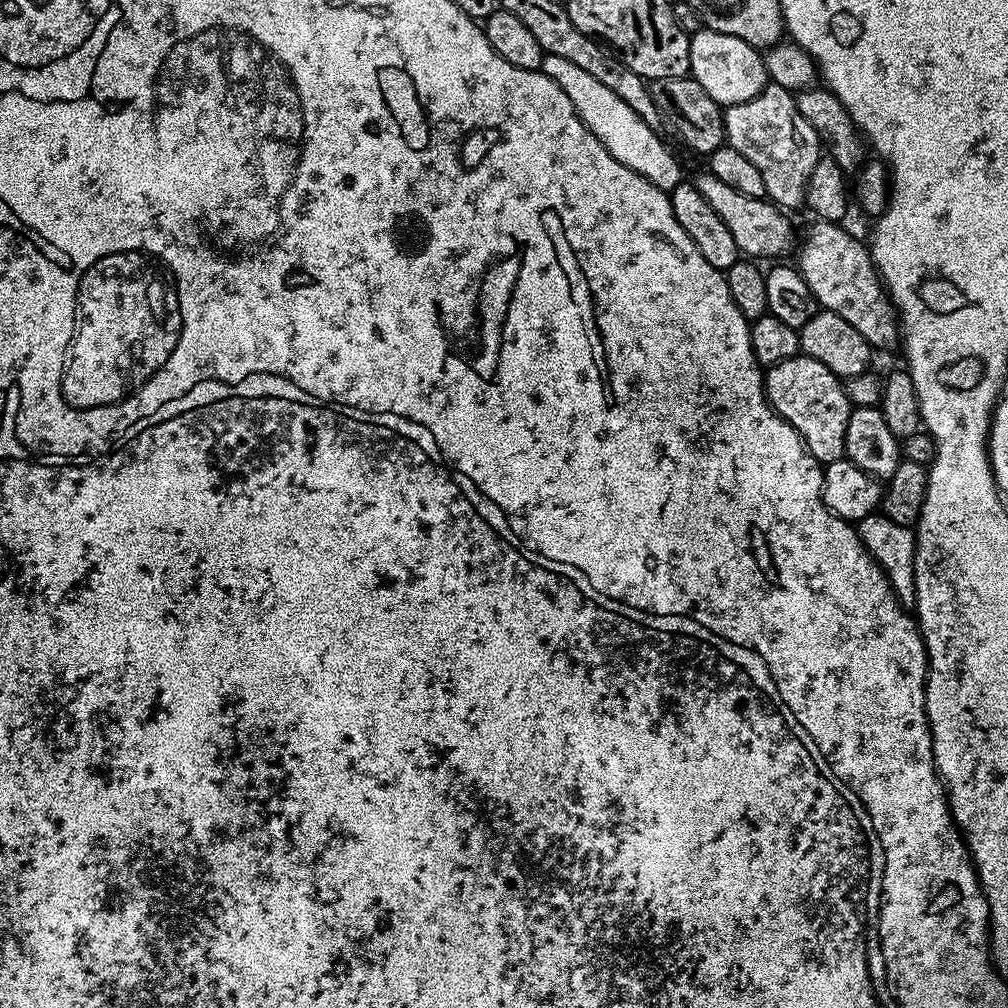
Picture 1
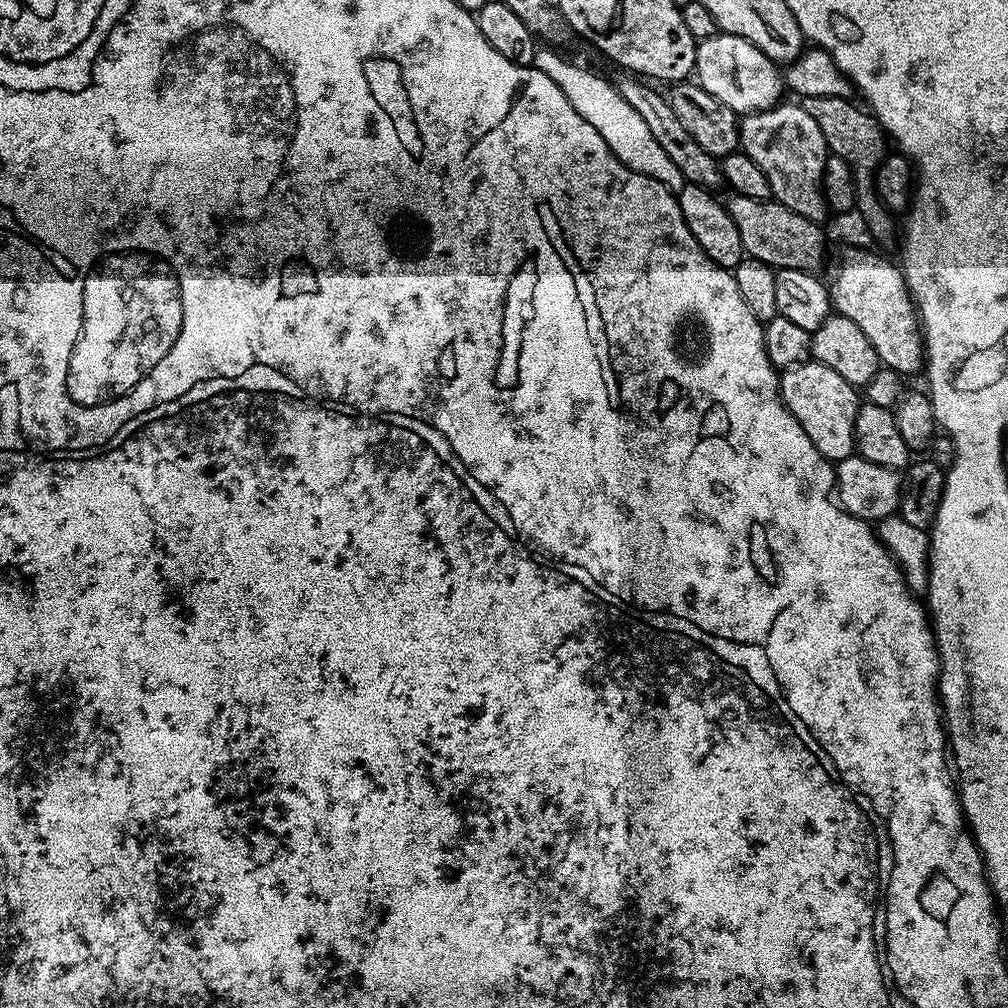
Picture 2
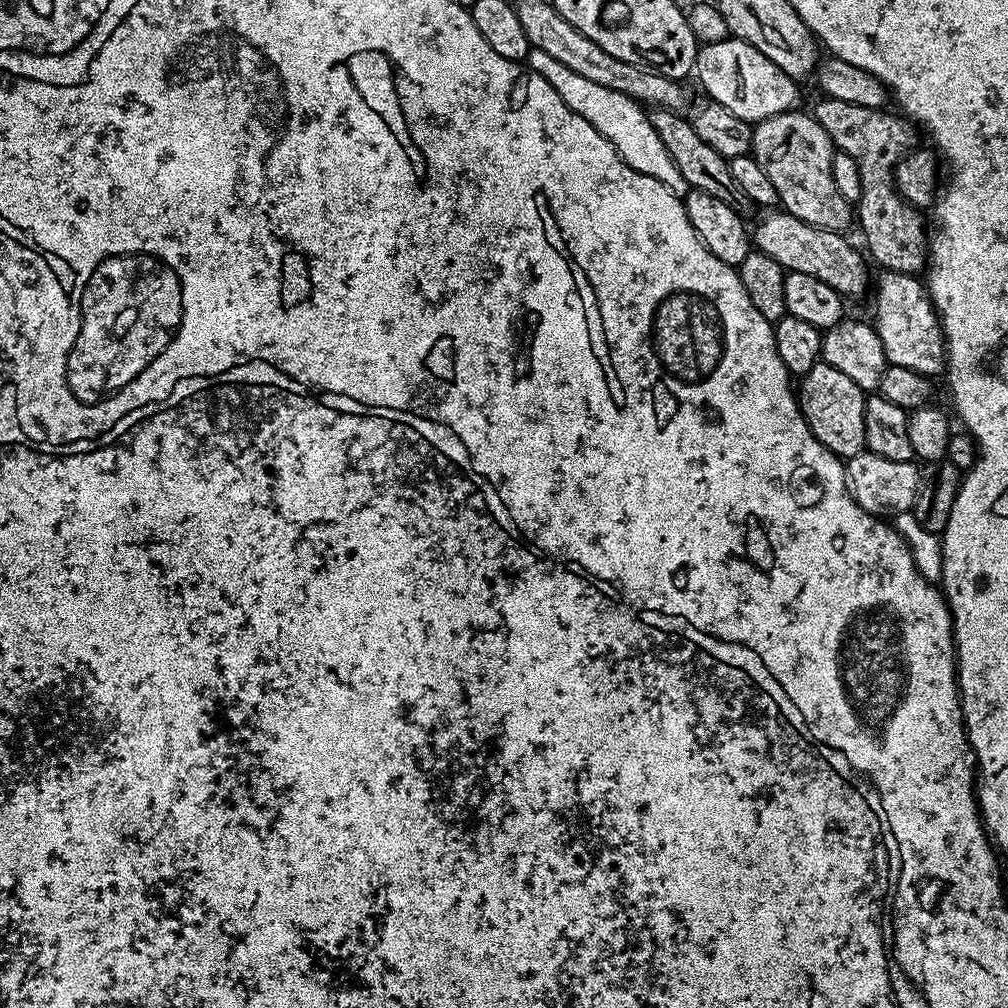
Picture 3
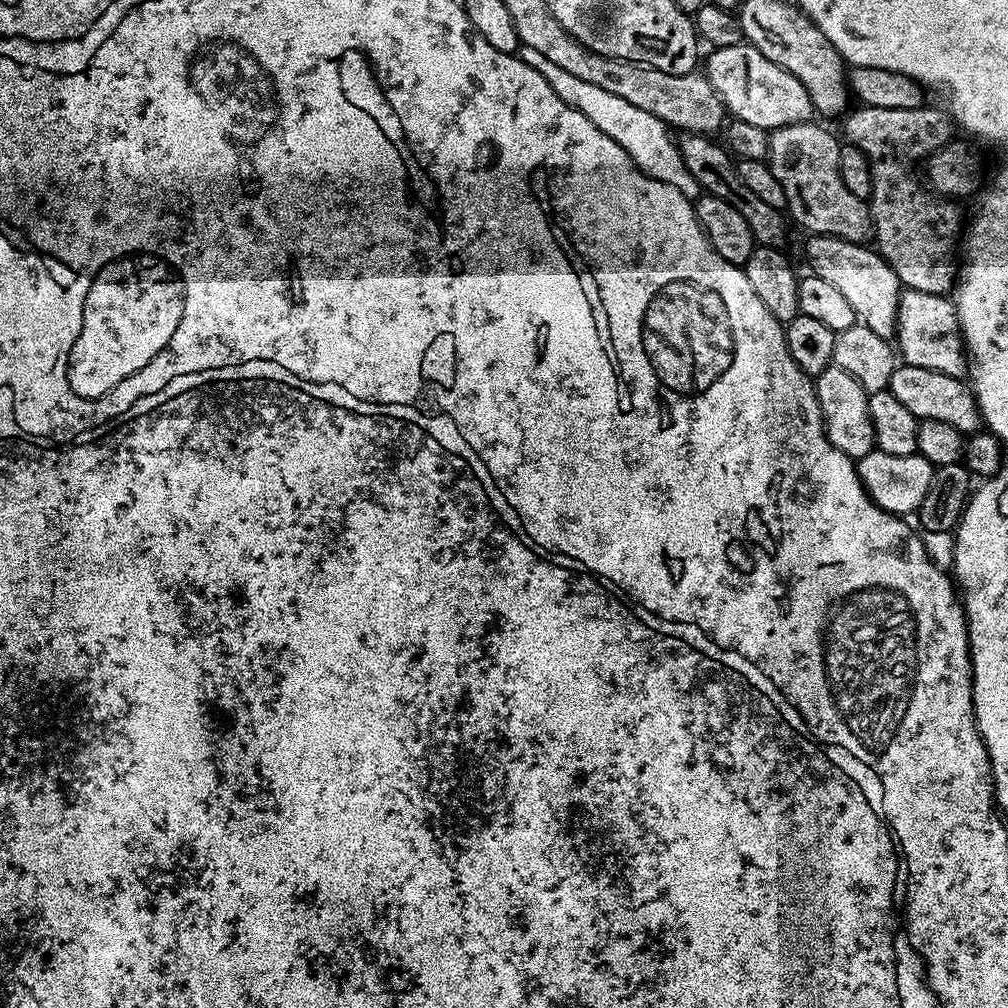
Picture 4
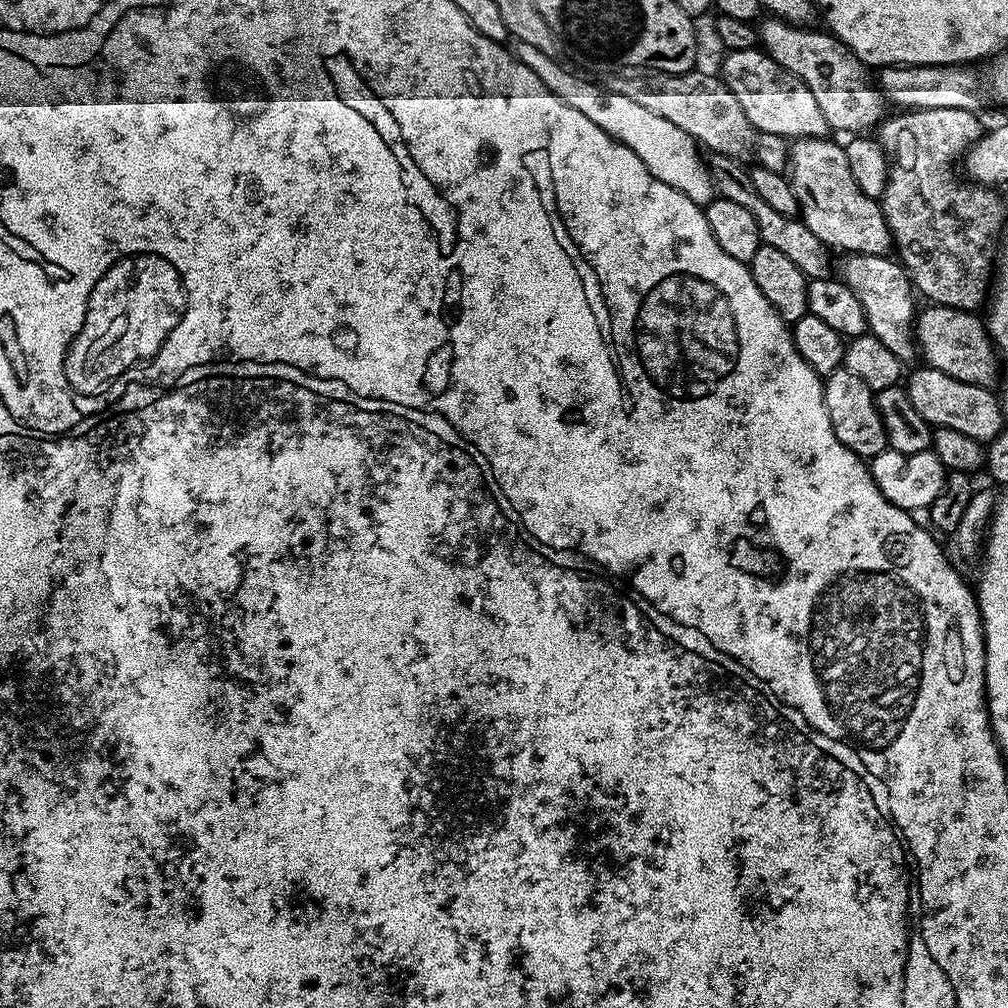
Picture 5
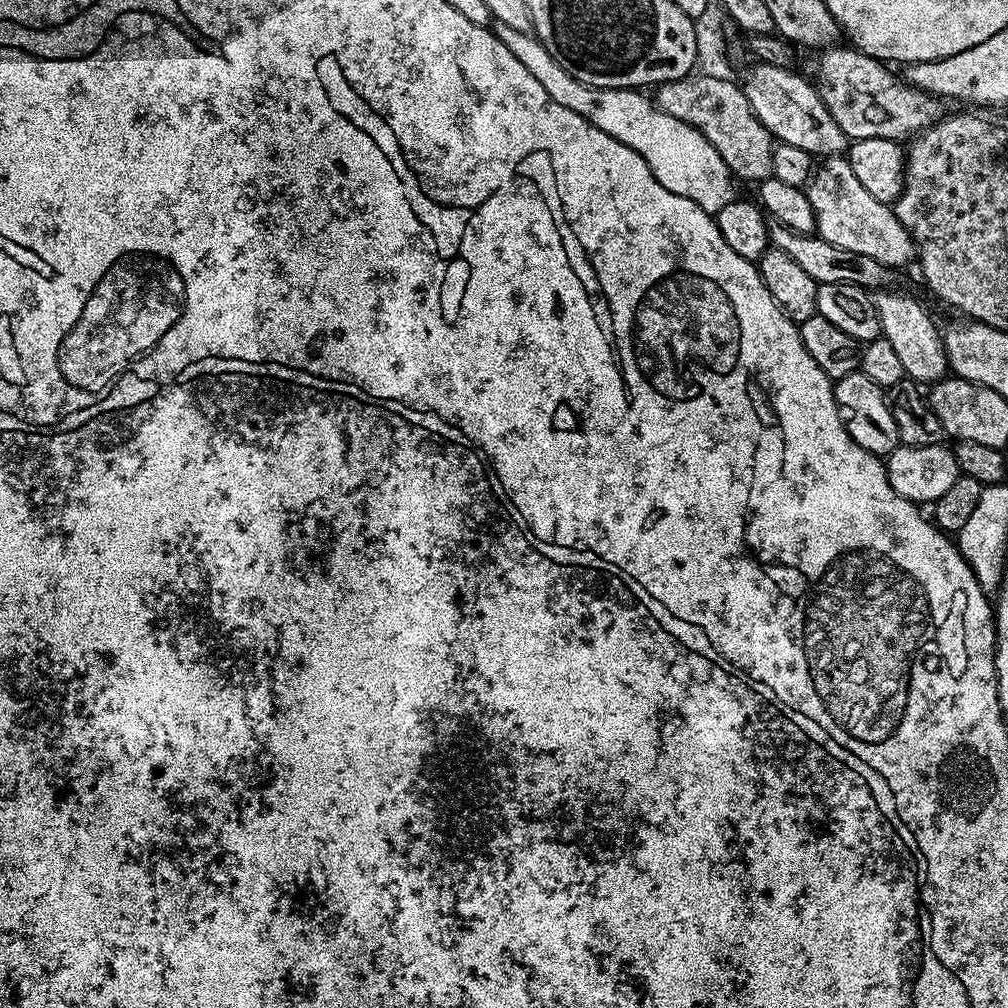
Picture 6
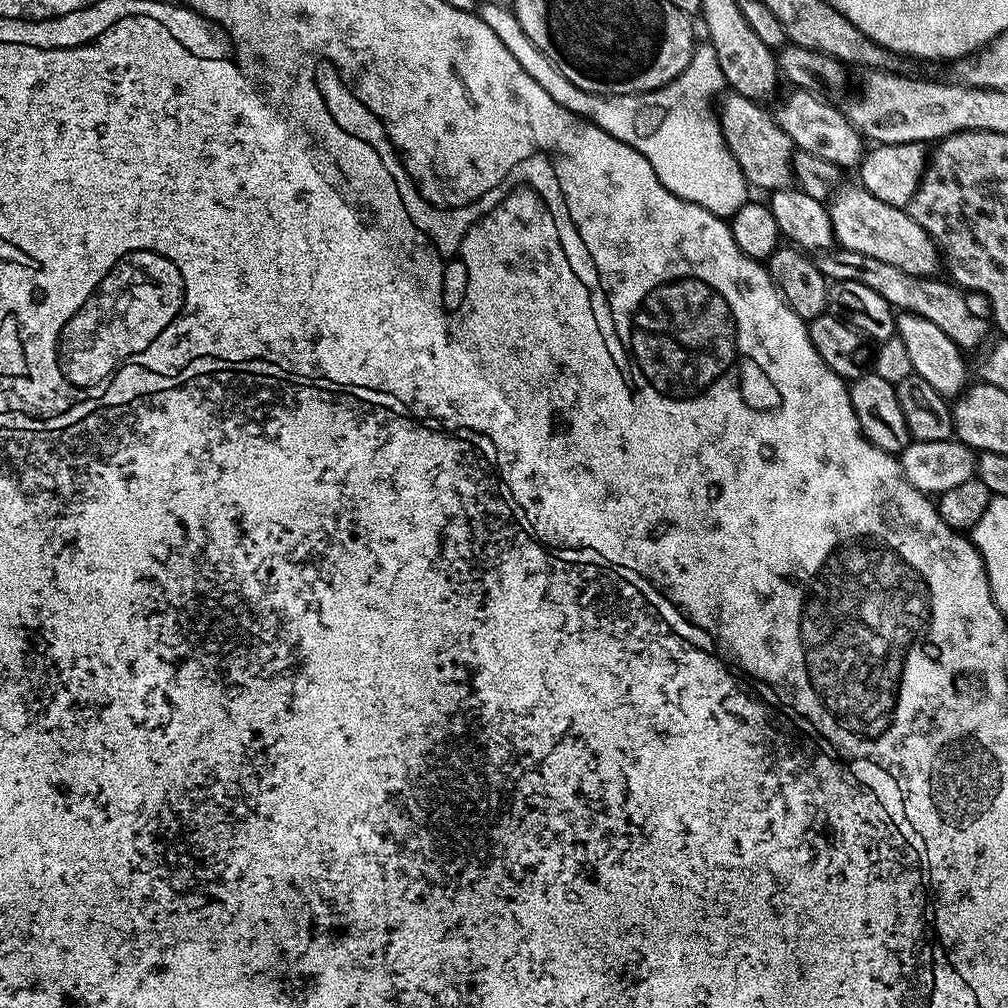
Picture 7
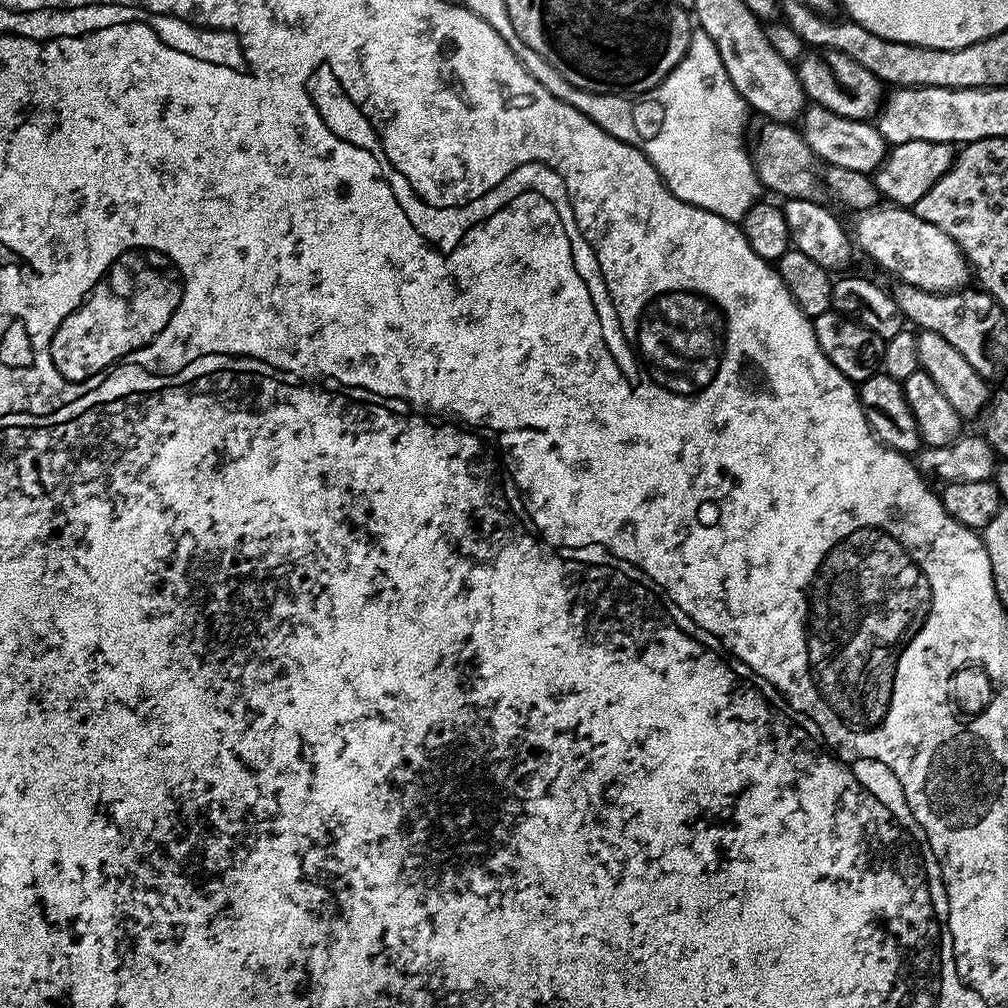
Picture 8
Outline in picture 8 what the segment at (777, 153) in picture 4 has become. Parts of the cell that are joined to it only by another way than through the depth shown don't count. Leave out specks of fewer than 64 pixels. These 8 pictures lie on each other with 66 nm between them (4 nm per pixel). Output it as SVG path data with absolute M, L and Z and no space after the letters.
M877 206L865 209L855 219L855 247L896 276L892 278L899 283L918 286L927 292L955 292L969 283L970 265L950 234L918 218L912 208Z

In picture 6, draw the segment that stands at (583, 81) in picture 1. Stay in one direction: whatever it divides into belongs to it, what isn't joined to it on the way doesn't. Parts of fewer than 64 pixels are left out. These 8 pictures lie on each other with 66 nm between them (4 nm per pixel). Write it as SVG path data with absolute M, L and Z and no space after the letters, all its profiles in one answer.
M530 38L521 49L515 53L518 62L530 70L530 75L542 86L542 90L550 90L566 110L574 110L574 114L582 114L598 130L610 134L610 138L618 138L630 150L634 150L650 166L654 178L670 190L670 194L688 196L690 202L702 206L709 214L715 214L722 204L737 199L737 185L730 181L730 173L726 162L722 162L722 154L710 146L702 133L694 126L666 114L656 107L651 99L648 100L643 91L626 88L594 88L578 82L584 88L572 88L572 76L554 62L554 58L542 46L539 40Z

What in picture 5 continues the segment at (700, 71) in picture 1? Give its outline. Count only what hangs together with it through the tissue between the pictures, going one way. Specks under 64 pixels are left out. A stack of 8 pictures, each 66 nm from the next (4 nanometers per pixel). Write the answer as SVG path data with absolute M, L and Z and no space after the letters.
M759 47L738 48L729 51L727 55L724 60L724 72L722 71L723 82L732 91L734 98L738 98L738 106L742 106L746 118L757 133L765 136L782 136L789 142L798 140L802 136L829 135L828 123L826 118L822 118L822 109L818 106L818 102L814 102L814 94L810 94L810 90L798 77L787 72L782 66L778 66L767 52Z

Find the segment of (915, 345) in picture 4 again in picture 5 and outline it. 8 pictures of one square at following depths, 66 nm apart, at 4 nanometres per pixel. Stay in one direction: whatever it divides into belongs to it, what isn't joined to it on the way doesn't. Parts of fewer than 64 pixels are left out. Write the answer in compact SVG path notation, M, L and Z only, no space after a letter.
M928 306L921 311L914 321L914 335L919 355L924 356L925 365L942 370L942 374L950 374L950 378L958 378L971 384L991 385L996 376L998 353L992 343L992 337L983 319L971 312L963 312L960 308Z

